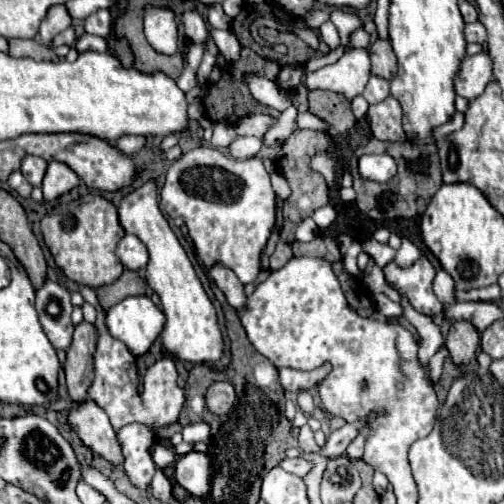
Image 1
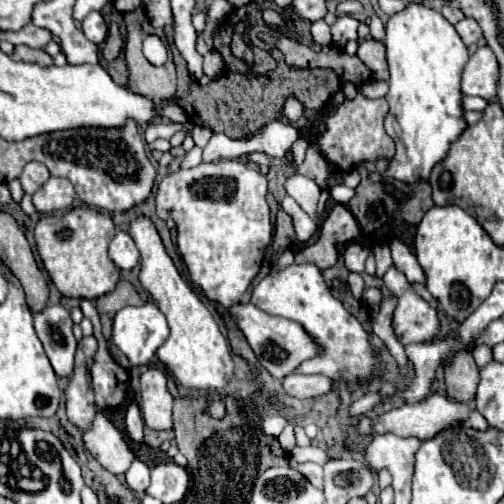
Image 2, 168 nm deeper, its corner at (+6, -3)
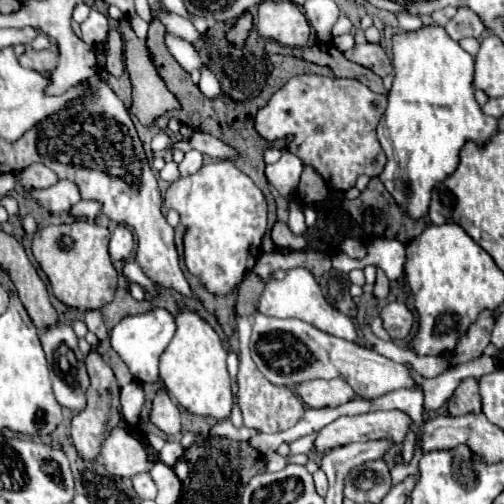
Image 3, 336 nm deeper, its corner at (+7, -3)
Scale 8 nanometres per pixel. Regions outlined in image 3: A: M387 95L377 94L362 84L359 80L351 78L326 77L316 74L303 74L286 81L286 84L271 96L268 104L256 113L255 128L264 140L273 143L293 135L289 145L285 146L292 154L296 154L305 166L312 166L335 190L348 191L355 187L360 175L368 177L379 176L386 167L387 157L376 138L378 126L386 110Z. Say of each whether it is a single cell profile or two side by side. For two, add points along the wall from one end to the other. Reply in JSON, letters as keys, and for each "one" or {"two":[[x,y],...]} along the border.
{"A":"one"}

